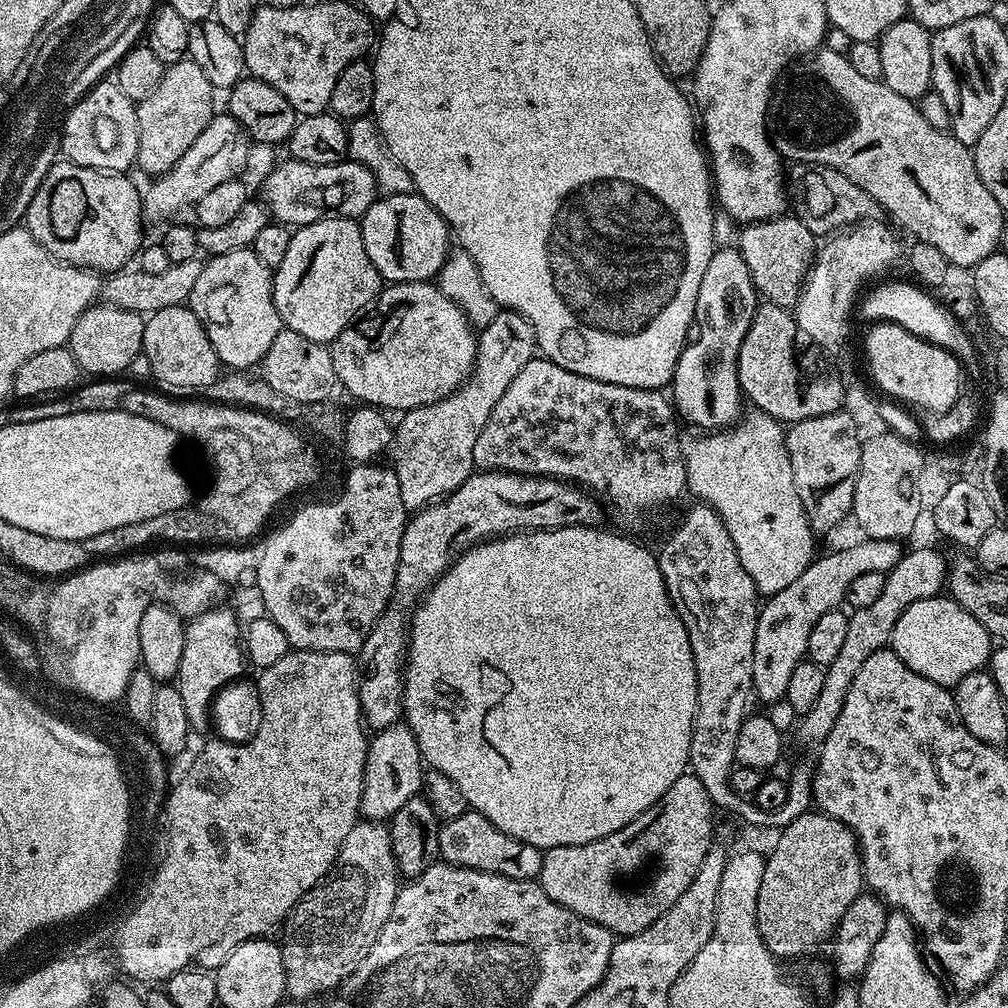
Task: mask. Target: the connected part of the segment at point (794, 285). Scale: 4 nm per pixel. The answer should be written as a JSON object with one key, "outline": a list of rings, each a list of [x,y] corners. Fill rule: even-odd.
{"outline":[[[781,214],[772,220],[759,220],[743,225],[739,229],[738,240],[739,236],[738,251],[757,293],[767,303],[789,310],[795,309],[796,300],[800,297],[800,287],[804,285],[804,275],[816,254],[817,237],[806,230],[806,226],[802,226],[795,214]]]}

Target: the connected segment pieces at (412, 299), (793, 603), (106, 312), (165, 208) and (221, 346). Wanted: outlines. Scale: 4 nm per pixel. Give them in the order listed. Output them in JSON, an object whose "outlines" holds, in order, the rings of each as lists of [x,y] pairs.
{"outlines":[[[[402,282],[389,283],[376,297],[371,311],[338,334],[330,351],[339,387],[345,388],[356,402],[381,410],[397,408],[397,413],[403,414],[412,408],[436,403],[459,388],[472,375],[477,341],[468,316],[451,298],[442,294],[439,286],[432,282]]],[[[860,538],[857,544],[849,548],[840,548],[829,556],[817,555],[811,564],[786,586],[786,590],[778,590],[763,601],[756,613],[756,629],[754,630],[754,666],[752,667],[752,696],[760,699],[764,706],[777,704],[784,699],[786,686],[790,686],[790,677],[794,674],[794,666],[808,654],[810,634],[822,614],[837,611],[845,603],[850,582],[861,574],[871,572],[887,573],[905,554],[899,540],[869,540]]],[[[96,302],[80,315],[78,322],[74,322],[74,330],[66,347],[74,354],[81,373],[96,378],[112,378],[117,375],[115,372],[123,373],[130,366],[130,358],[134,358],[143,349],[144,322],[145,317],[139,312]]],[[[227,114],[213,115],[212,120],[194,138],[194,146],[178,158],[178,162],[169,172],[157,176],[151,181],[152,185],[142,192],[144,215],[149,221],[160,220],[179,208],[195,206],[208,191],[222,182],[230,182],[241,175],[240,171],[248,164],[248,144],[250,137],[242,125]]],[[[251,248],[230,250],[230,254],[213,256],[207,262],[201,267],[198,282],[194,282],[194,290],[190,290],[187,307],[204,324],[225,369],[255,369],[282,327],[272,297],[273,269],[262,266]]]]}

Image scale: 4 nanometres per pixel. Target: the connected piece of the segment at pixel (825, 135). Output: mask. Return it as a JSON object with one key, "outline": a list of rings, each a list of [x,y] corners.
{"outline":[[[820,50],[808,62],[796,77],[783,77],[770,101],[770,139],[781,157],[789,156],[789,161],[801,164],[821,164],[846,174],[912,238],[946,254],[949,265],[971,270],[999,249],[1006,213],[994,194],[986,190],[982,178],[978,178],[976,157],[969,145],[958,142],[951,132],[934,130],[915,103],[902,98],[902,94],[894,94],[890,86],[858,74],[845,53]]]}

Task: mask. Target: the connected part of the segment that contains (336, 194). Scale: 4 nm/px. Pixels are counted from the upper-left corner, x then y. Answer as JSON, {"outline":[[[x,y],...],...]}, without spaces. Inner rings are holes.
{"outline":[[[284,158],[264,180],[262,203],[273,221],[299,226],[335,216],[356,220],[364,216],[377,199],[374,174],[370,174],[370,170],[366,170],[366,166],[357,160],[345,158],[336,164],[311,164]]]}

